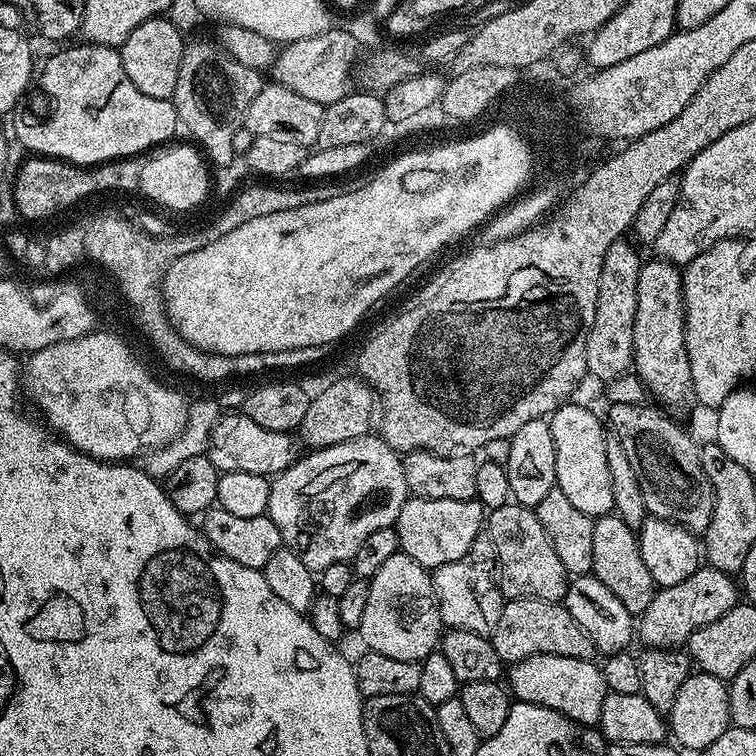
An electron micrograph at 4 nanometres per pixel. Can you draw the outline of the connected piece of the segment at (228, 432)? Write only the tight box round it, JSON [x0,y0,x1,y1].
[206,410,298,477]

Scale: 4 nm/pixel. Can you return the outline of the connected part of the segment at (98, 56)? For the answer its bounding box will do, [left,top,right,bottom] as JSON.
[14,43,178,158]

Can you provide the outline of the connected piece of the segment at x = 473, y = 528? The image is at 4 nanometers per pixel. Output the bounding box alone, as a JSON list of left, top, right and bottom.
[394,496,486,570]

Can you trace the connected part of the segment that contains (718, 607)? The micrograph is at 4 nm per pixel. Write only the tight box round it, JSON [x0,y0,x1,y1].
[638,566,742,648]

